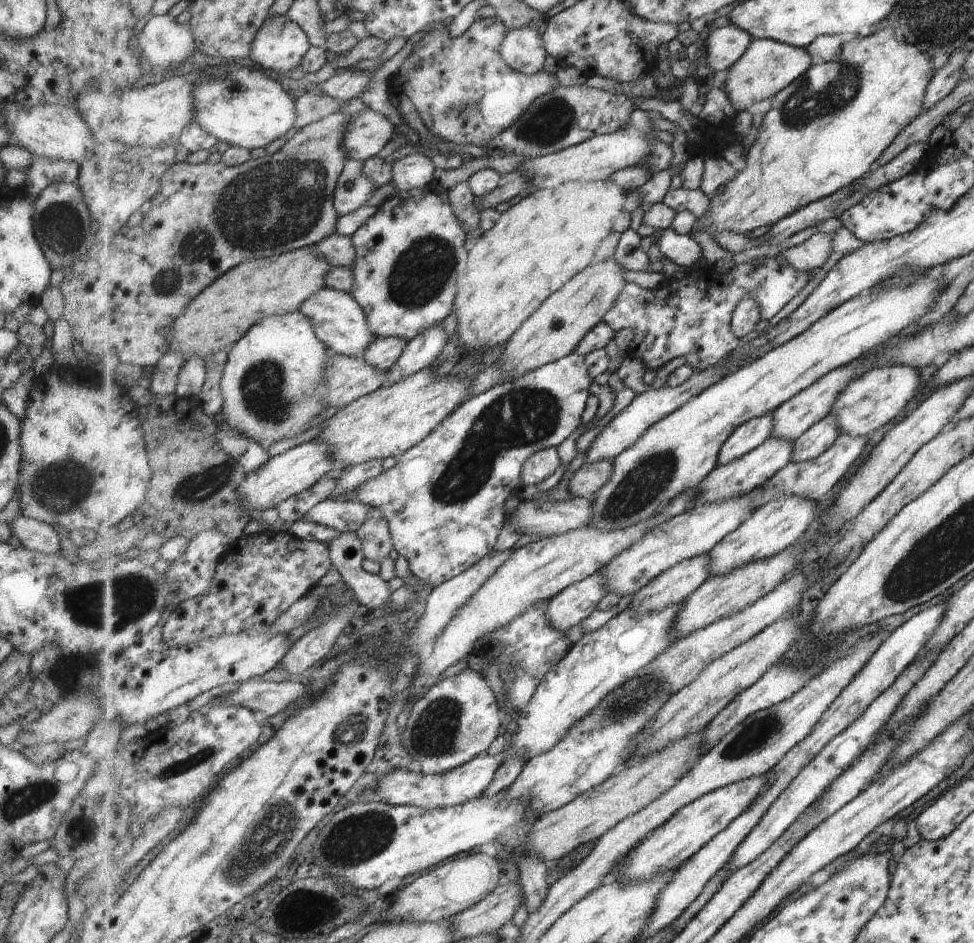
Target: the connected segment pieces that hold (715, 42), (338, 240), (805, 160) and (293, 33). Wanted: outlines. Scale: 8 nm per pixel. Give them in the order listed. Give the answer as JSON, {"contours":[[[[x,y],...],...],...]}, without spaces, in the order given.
{"contours":[[[[735,25],[710,30],[706,40],[707,69],[721,72],[730,68],[745,54],[754,36]]],[[[333,233],[313,246],[314,253],[325,259],[332,267],[349,267],[356,257],[350,237]]],[[[882,28],[866,37],[854,37],[850,41],[845,41],[842,46],[841,58],[839,61],[830,63],[813,64],[811,68],[799,79],[795,80],[783,91],[778,92],[772,100],[770,110],[764,115],[761,123],[760,133],[751,146],[746,162],[746,168],[739,172],[737,178],[725,186],[723,193],[716,195],[711,199],[708,215],[701,219],[697,224],[701,224],[706,233],[712,235],[714,231],[731,230],[737,234],[749,234],[752,230],[757,230],[762,226],[773,226],[776,222],[784,219],[786,216],[797,212],[800,208],[811,204],[812,202],[823,200],[844,188],[850,187],[853,183],[867,175],[881,155],[893,144],[893,139],[901,130],[905,128],[913,119],[916,119],[922,112],[922,98],[925,94],[925,87],[929,84],[933,72],[931,56],[920,51],[915,45],[910,45],[907,41],[897,40],[893,28]]],[[[281,14],[265,19],[250,47],[254,63],[286,75],[301,64],[312,44],[297,21]]]]}

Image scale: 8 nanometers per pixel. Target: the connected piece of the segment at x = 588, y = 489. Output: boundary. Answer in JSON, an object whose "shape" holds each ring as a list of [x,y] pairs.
{"shape":[[[612,461],[582,464],[568,480],[568,492],[573,497],[589,497],[611,478]]]}

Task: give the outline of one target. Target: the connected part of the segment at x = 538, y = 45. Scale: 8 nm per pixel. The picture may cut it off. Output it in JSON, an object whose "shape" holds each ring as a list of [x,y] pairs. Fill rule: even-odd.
{"shape":[[[536,28],[515,29],[505,36],[501,56],[514,70],[527,76],[545,71],[548,52],[543,35]]]}

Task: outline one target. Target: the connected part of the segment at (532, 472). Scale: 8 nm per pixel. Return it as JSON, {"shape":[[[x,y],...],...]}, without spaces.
{"shape":[[[556,447],[537,451],[526,460],[522,468],[522,482],[526,484],[541,484],[549,476],[557,472],[561,466],[561,458]]]}

